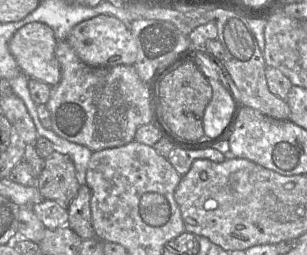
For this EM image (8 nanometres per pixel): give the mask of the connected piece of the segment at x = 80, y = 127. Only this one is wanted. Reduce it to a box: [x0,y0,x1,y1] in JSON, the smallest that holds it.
[46,39,151,152]

